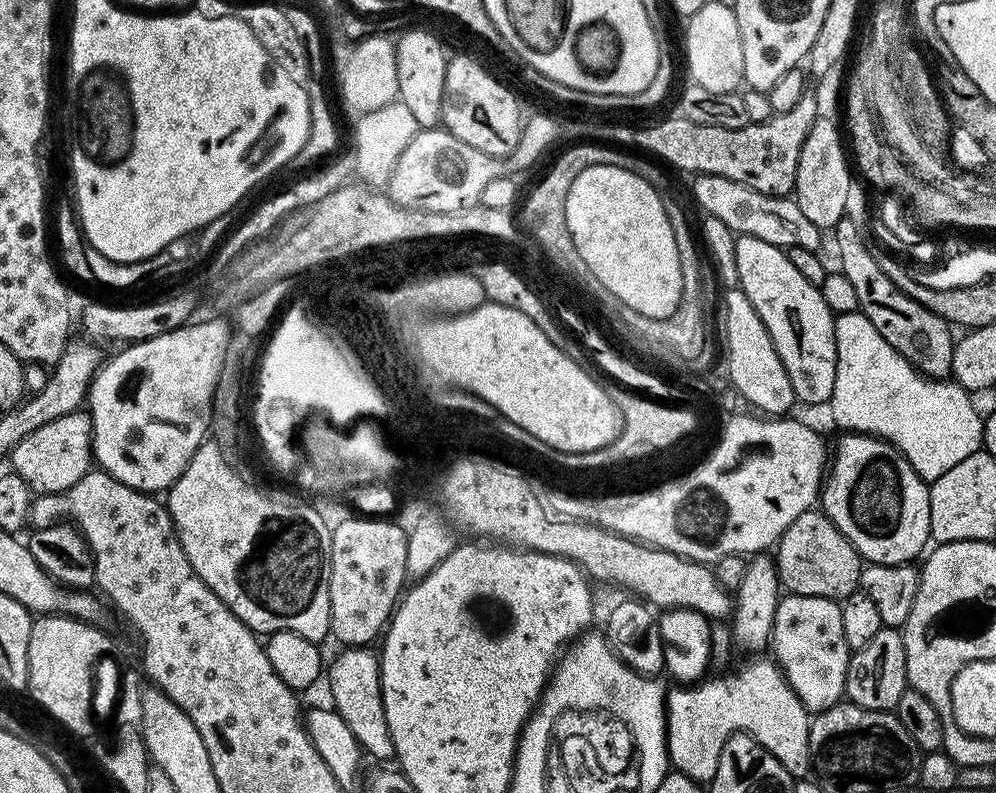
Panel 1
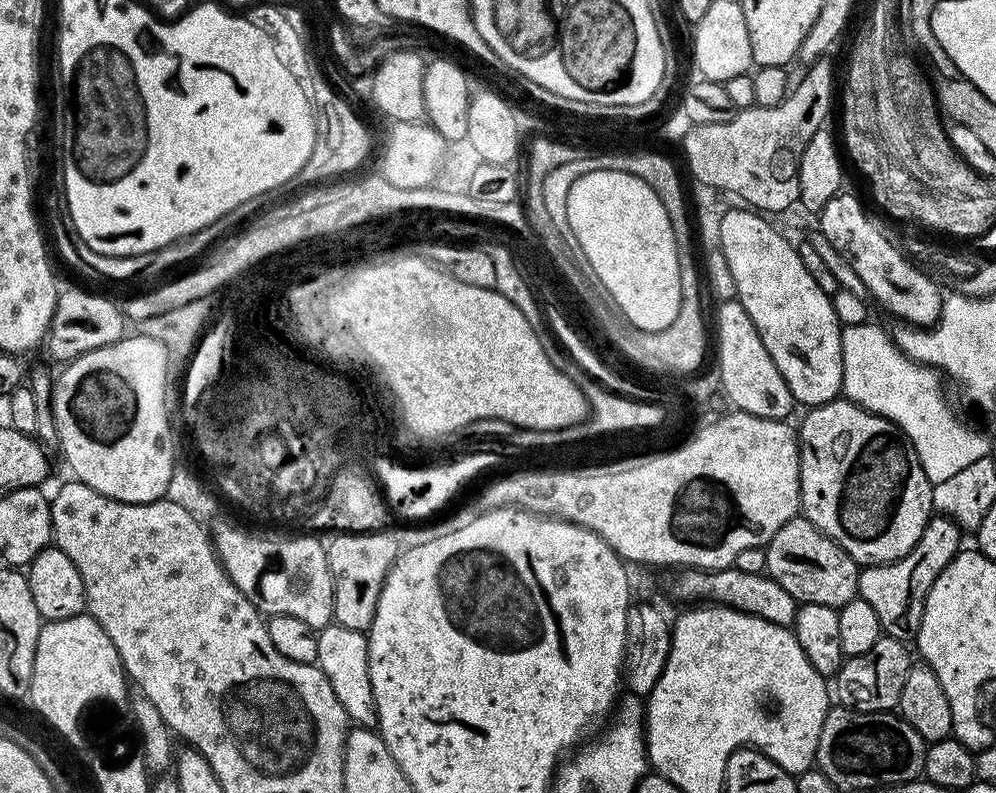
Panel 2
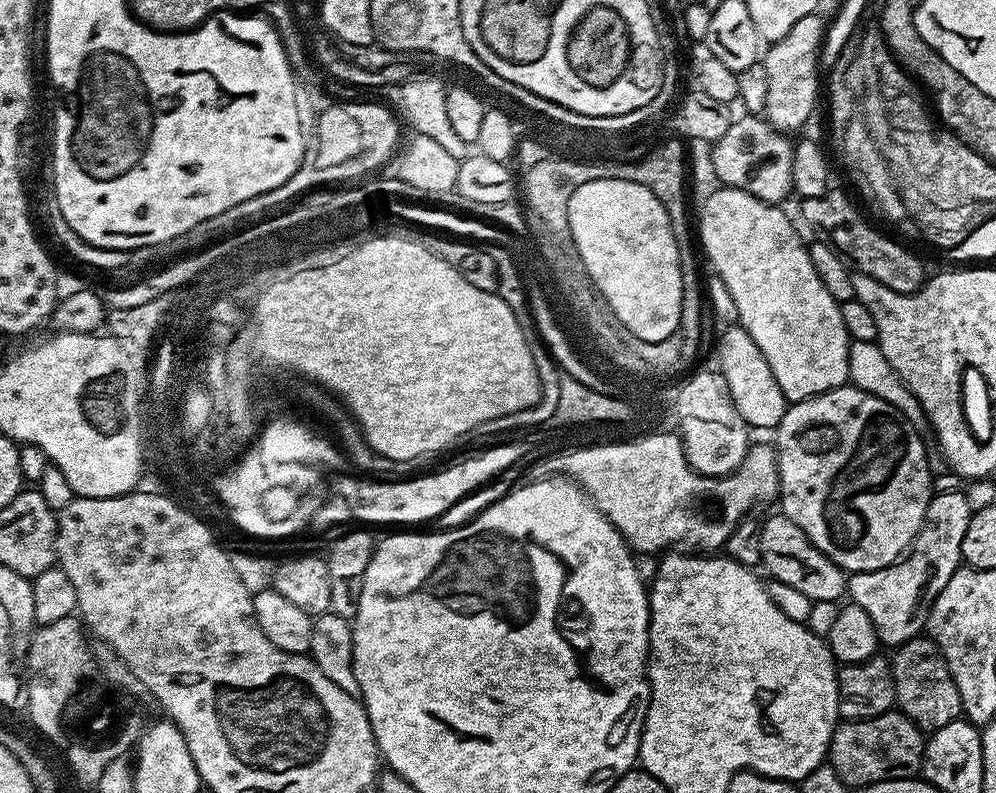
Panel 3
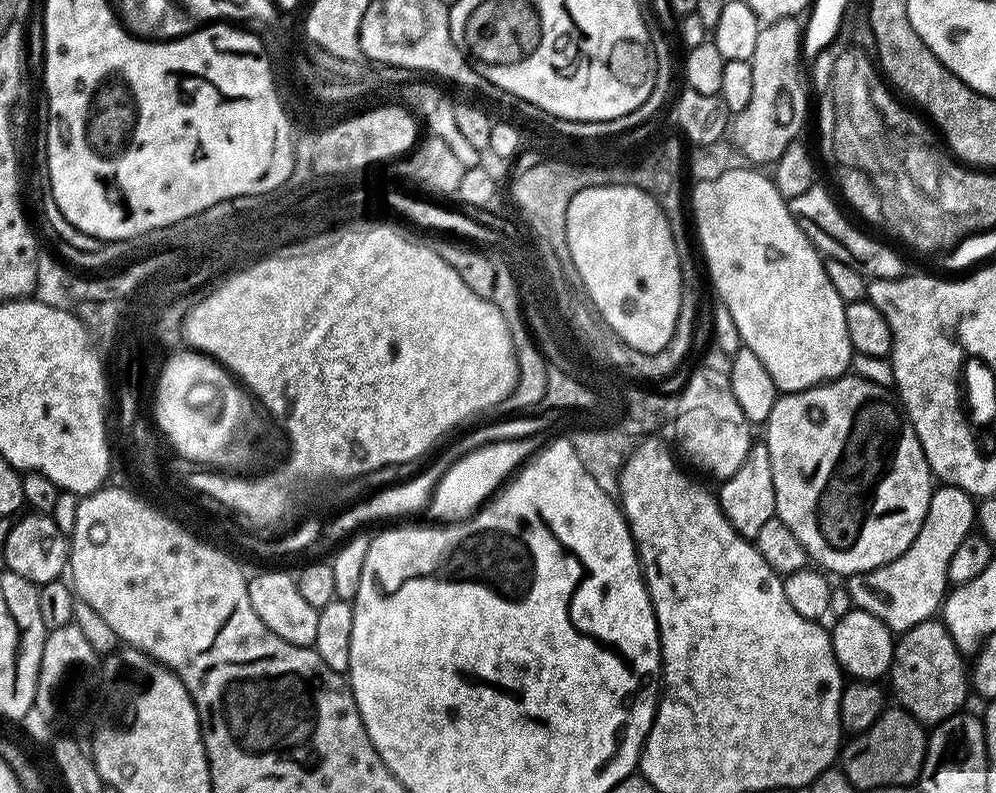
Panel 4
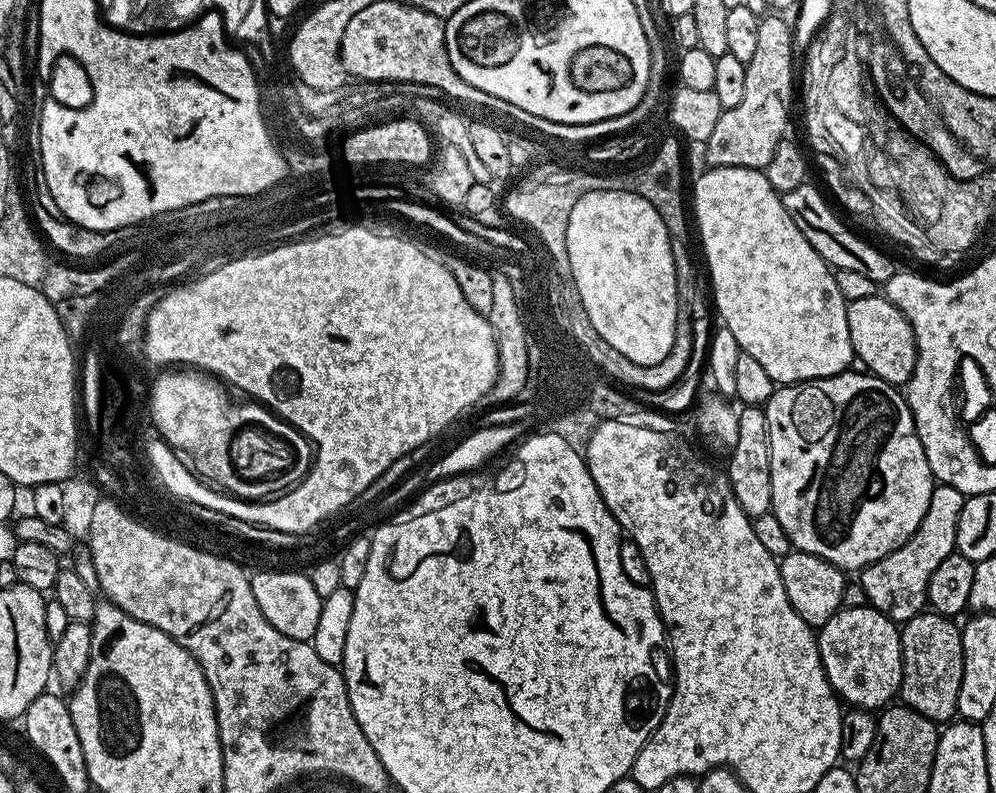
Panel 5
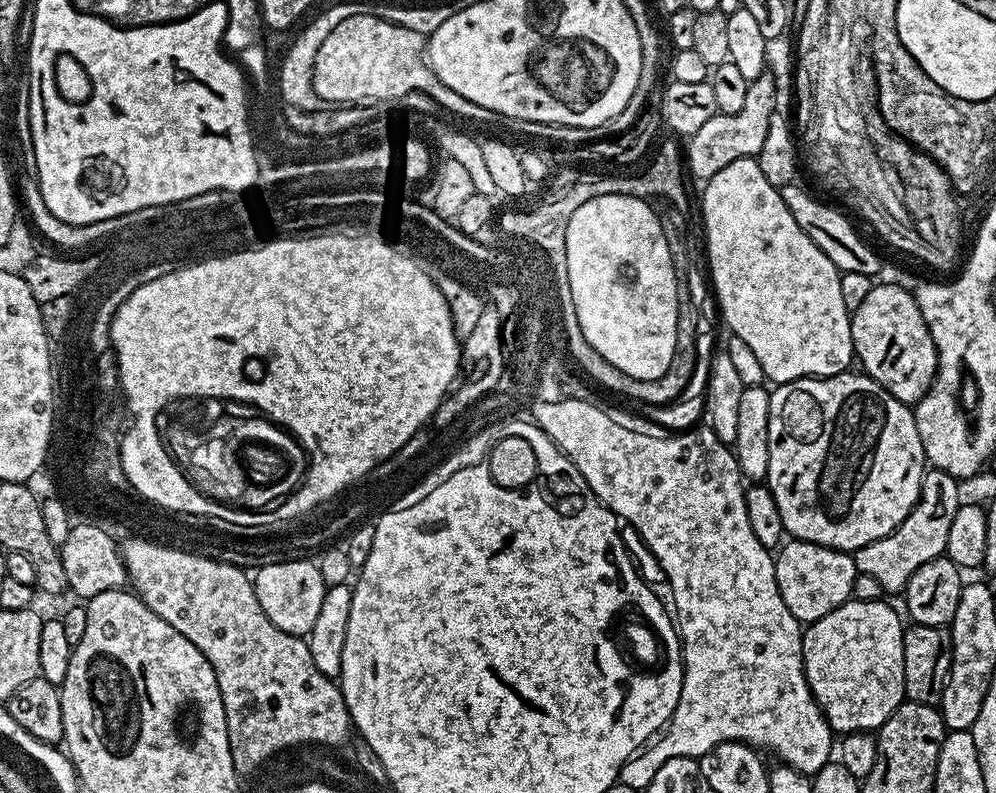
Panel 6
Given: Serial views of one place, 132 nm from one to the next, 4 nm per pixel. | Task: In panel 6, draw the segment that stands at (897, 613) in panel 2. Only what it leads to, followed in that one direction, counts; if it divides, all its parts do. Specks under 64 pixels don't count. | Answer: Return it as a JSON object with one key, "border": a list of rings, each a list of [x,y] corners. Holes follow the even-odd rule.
{"border":[[[929,467],[922,478],[918,502],[910,510],[910,514],[906,514],[904,521],[890,534],[886,534],[886,538],[878,538],[878,542],[870,542],[870,546],[862,546],[854,553],[857,573],[870,574],[870,578],[877,580],[878,586],[882,586],[885,594],[903,593],[904,587],[910,582],[918,566],[926,566],[926,562],[945,555],[946,537],[950,535],[950,525],[954,522],[954,514],[958,514],[962,503],[960,488],[962,488],[961,481],[956,477],[946,474],[941,468]]]}

